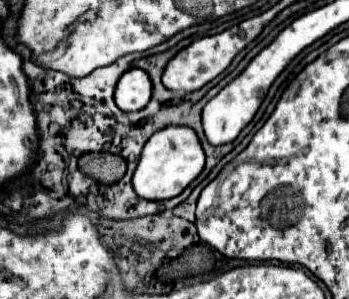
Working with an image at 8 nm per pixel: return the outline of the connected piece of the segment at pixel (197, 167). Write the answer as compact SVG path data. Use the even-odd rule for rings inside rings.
M169 125L157 131L143 147L135 175L133 189L139 197L151 201L163 201L177 197L205 167L205 151L197 133L187 125Z

